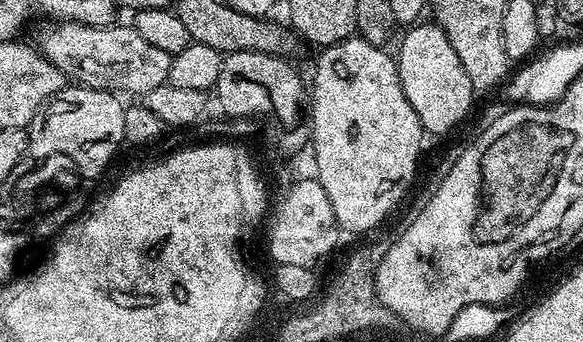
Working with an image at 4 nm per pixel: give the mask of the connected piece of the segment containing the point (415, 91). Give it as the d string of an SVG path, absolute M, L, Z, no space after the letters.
M420 23L410 26L404 33L407 34L404 35L403 42L399 45L397 64L399 82L405 91L405 99L409 99L413 111L417 111L417 119L421 119L423 128L428 134L447 133L471 109L473 90L469 83L469 75L465 75L465 67L461 67L461 59L457 59L457 51L451 50L451 44L445 31L441 31L438 25Z

